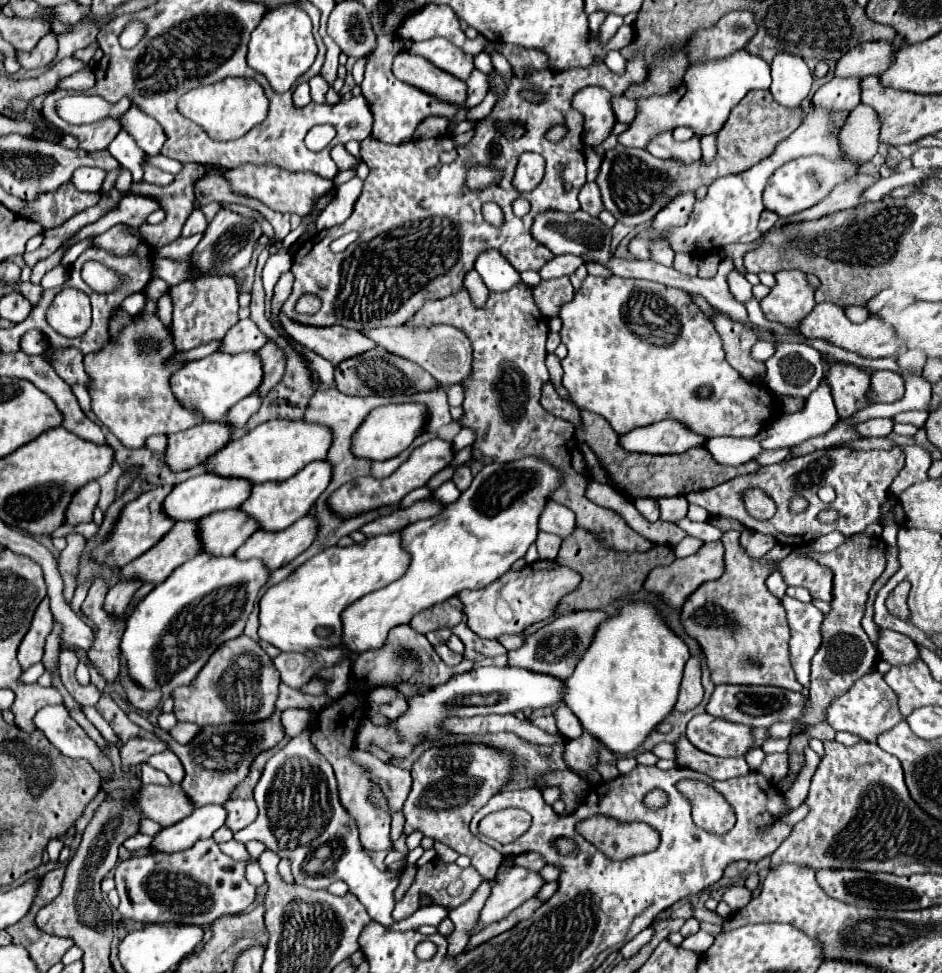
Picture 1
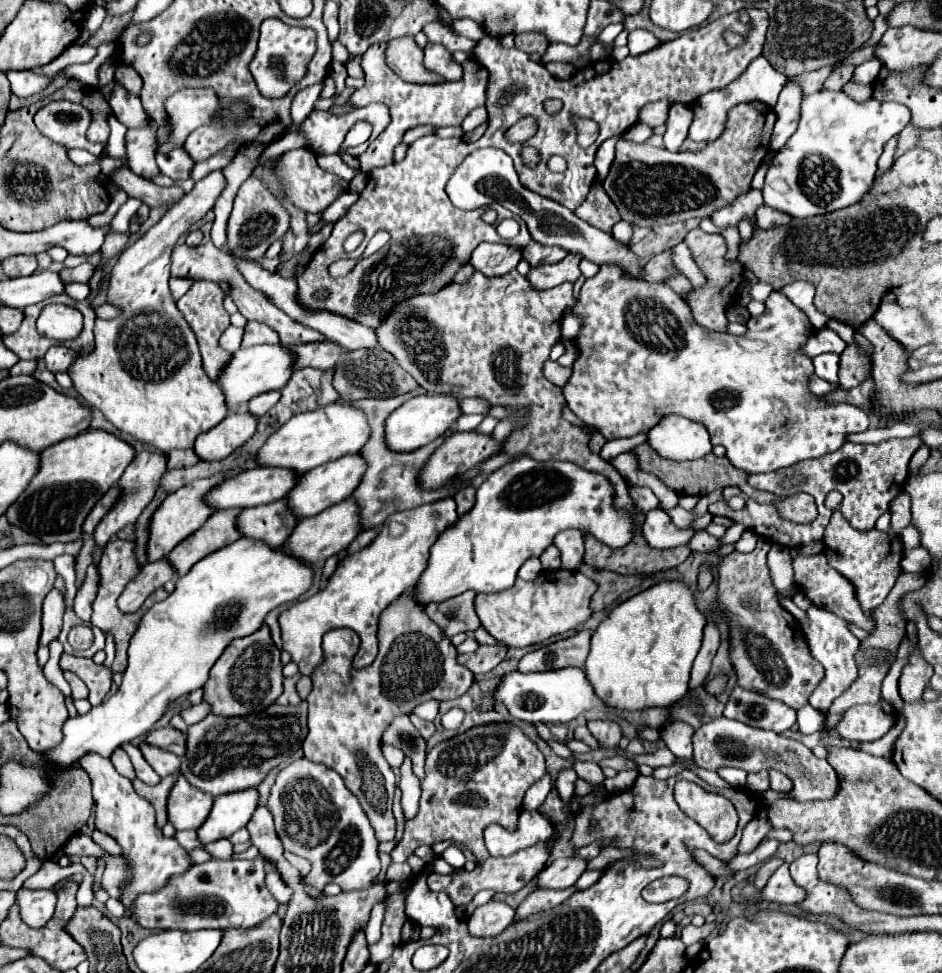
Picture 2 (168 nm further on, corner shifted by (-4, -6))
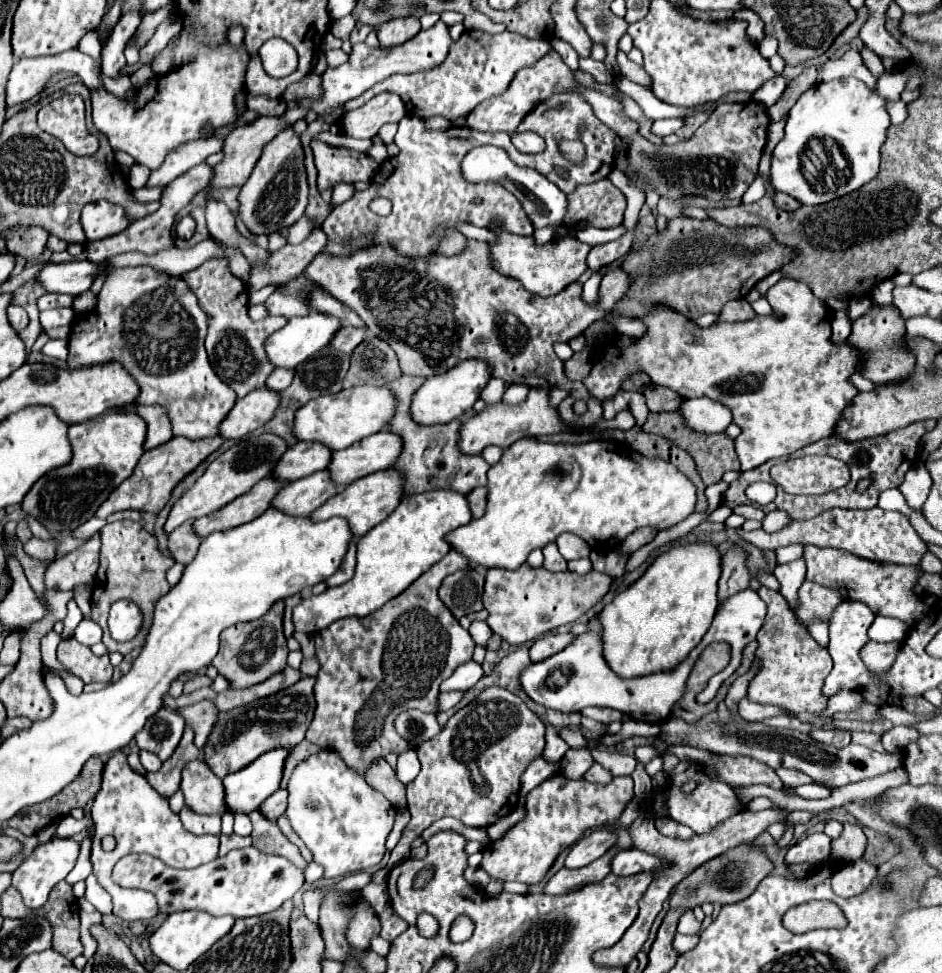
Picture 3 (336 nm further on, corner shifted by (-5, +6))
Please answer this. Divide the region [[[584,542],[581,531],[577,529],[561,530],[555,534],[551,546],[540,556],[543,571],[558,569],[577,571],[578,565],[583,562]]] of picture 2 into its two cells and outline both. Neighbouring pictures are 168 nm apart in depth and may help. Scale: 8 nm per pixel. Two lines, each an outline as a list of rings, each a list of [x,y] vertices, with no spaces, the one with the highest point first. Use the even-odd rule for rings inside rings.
[[[577,529],[561,530],[555,534],[553,544],[560,550],[561,569],[577,571],[583,562],[584,542],[581,531]]]
[[[553,543],[539,556],[539,559],[543,566],[543,571],[556,571],[561,569],[560,550]]]

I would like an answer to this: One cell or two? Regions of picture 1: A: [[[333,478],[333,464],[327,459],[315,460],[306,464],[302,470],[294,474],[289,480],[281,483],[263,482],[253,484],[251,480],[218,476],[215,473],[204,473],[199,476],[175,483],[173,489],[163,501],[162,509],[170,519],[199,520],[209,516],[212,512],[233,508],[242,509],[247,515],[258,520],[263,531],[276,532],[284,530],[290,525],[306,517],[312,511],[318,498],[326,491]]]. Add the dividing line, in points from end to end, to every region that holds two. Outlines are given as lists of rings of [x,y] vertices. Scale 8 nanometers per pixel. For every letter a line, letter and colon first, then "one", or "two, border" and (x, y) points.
A: two, border (253, 484), (249, 495), (241, 506)

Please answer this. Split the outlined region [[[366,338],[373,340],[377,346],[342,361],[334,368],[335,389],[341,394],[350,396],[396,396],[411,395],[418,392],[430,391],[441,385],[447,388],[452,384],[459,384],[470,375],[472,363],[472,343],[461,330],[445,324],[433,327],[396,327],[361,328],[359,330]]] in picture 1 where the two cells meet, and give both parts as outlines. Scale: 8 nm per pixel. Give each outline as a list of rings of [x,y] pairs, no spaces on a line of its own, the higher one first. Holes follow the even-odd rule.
[[[445,324],[433,327],[396,327],[361,328],[359,330],[366,338],[373,340],[381,348],[392,352],[401,358],[411,360],[426,370],[439,385],[447,388],[459,384],[470,375],[472,363],[472,343],[461,330]]]
[[[375,346],[367,352],[352,356],[342,361],[334,368],[335,389],[341,394],[350,396],[396,396],[411,395],[418,392],[430,391],[439,385],[439,382],[432,377],[424,368],[411,360],[401,358],[398,355],[388,352],[385,348]]]

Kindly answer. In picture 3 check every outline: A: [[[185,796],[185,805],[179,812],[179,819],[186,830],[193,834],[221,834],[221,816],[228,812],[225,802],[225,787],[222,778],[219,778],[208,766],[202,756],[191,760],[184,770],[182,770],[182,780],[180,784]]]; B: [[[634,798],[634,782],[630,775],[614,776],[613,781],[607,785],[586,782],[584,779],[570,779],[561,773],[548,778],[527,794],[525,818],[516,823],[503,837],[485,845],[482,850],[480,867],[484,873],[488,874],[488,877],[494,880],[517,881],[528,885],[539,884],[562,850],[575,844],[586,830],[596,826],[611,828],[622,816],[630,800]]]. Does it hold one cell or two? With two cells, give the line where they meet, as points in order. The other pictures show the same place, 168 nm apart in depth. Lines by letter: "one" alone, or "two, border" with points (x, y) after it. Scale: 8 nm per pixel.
A: two, border (185, 805), (188, 805), (197, 813), (217, 814), (220, 817)
B: one

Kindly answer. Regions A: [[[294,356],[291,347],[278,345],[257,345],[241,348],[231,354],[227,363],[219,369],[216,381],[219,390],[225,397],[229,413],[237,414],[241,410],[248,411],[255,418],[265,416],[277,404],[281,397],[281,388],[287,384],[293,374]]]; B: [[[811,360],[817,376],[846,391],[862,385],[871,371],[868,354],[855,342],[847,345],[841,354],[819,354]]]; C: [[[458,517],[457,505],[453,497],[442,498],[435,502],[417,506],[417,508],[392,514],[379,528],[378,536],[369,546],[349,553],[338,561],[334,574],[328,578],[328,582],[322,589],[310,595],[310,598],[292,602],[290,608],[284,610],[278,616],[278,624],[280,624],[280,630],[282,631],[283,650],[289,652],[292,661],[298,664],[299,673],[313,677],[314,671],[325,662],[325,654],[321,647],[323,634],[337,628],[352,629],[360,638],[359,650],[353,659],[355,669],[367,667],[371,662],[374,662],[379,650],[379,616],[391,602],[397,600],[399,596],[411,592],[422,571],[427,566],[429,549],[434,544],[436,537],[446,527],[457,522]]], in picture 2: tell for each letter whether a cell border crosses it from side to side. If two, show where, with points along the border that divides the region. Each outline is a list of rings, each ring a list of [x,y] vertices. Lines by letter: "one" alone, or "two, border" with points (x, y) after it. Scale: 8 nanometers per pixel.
A: two, border (280, 391), (272, 390), (259, 393), (243, 407), (244, 409)
B: two, border (839, 354), (838, 370), (837, 386)
C: one

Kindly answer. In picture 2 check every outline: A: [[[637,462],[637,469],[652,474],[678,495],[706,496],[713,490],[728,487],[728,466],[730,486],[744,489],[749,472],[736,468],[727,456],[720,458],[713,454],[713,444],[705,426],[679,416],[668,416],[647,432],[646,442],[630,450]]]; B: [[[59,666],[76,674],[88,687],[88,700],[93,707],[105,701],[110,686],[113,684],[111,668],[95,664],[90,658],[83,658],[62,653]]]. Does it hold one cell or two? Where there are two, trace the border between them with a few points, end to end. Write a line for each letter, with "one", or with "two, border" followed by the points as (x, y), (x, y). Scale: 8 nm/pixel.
A: two, border (644, 444), (647, 444), (659, 456), (676, 461), (695, 460), (710, 451), (712, 452)
B: one

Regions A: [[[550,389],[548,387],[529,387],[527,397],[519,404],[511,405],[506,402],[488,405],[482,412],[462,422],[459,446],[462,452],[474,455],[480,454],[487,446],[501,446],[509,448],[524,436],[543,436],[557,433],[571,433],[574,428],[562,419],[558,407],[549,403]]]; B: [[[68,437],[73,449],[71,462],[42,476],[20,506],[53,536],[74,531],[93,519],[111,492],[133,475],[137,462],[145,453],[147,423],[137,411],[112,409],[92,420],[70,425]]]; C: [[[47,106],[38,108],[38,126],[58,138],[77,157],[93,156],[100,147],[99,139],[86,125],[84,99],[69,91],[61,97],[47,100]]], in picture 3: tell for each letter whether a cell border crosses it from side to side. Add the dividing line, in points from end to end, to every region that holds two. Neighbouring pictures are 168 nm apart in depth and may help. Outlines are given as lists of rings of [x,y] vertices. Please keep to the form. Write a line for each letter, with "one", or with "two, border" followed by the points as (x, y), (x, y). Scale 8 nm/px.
A: one
B: one
C: one

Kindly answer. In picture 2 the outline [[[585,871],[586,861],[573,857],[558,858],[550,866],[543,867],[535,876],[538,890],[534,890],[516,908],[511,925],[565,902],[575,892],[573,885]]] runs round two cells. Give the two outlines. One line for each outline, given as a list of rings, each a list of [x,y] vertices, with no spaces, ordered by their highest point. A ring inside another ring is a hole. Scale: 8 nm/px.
[[[558,858],[550,866],[538,871],[536,886],[538,889],[565,890],[573,887],[582,873],[586,871],[586,861],[578,858]]]
[[[573,887],[565,888],[565,890],[534,890],[516,908],[511,925],[523,922],[523,920],[527,920],[531,915],[537,915],[537,913],[555,908],[562,904],[562,902],[565,902],[567,898],[570,898],[573,892],[575,892]]]

